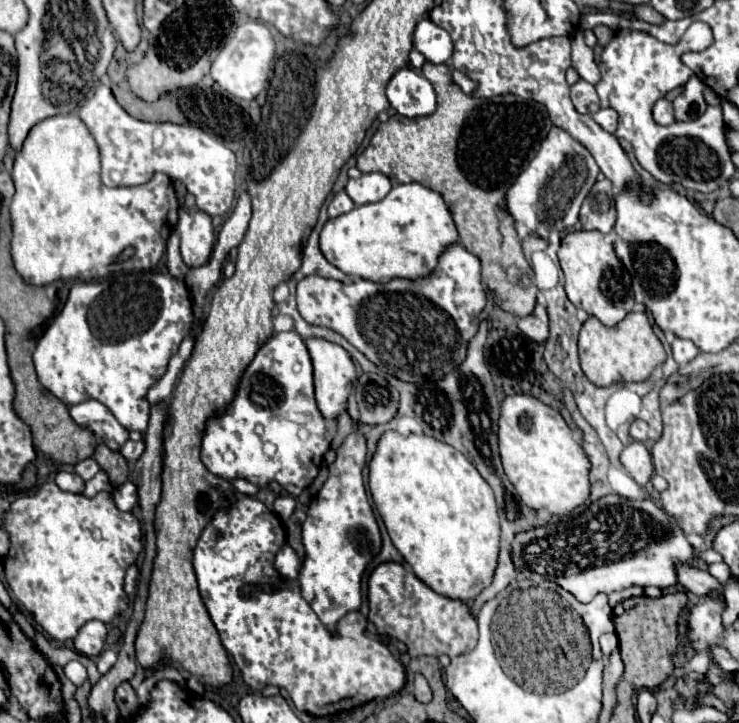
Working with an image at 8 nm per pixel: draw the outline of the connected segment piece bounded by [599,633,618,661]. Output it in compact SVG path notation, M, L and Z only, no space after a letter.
M604 633L599 639L600 645L602 645L602 653L606 655L606 661L608 661L608 655L612 653L612 649L618 645L616 641L616 635L614 633Z

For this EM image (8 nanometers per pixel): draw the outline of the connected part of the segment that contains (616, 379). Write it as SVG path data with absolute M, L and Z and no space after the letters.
M628 313L618 325L604 327L596 317L590 317L580 331L578 339L580 367L590 383L598 387L610 387L614 383L646 381L654 367L666 361L666 351L660 339L654 335L646 313Z

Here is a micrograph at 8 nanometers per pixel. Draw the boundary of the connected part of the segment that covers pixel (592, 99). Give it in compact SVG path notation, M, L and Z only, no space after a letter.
M580 79L572 85L570 95L572 95L572 105L578 113L594 115L600 109L600 99L598 99L598 93L596 93L594 85L586 83L584 79Z

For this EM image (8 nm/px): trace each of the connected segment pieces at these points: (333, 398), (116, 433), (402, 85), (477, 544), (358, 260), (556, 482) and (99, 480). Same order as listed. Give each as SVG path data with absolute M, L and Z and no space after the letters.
M312 337L306 341L306 347L310 351L312 363L314 363L314 389L316 389L316 403L324 419L338 419L344 411L348 411L348 397L352 393L352 381L356 379L356 369L352 363L352 357L340 347L324 339Z
M84 401L78 405L72 405L70 417L84 429L92 431L98 439L102 439L112 451L120 451L120 447L128 441L128 429L120 425L120 421L112 415L106 405L100 401Z
M402 67L398 73L394 73L394 77L388 81L386 95L392 109L408 119L430 115L436 109L436 93L430 81L424 77L422 67Z
M384 431L368 465L368 485L376 509L388 529L394 547L412 567L416 577L436 593L470 601L490 585L500 545L500 523L494 493L476 467L452 445L428 435L400 435Z
M400 183L392 187L392 191L382 201L358 205L344 215L328 219L320 231L322 255L346 275L362 277L370 281L390 281L394 277L402 277L402 279L424 277L434 269L438 253L442 253L442 249L454 241L458 241L458 231L454 227L446 203L436 191L420 183Z
M508 395L500 405L498 449L502 467L522 501L536 511L566 515L588 499L590 461L558 411L530 395Z
M98 473L98 475L94 475L90 481L86 481L86 489L84 489L84 495L86 497L94 497L94 495L98 495L100 491L108 491L110 489L110 481L108 481L108 477L106 477L106 473Z

